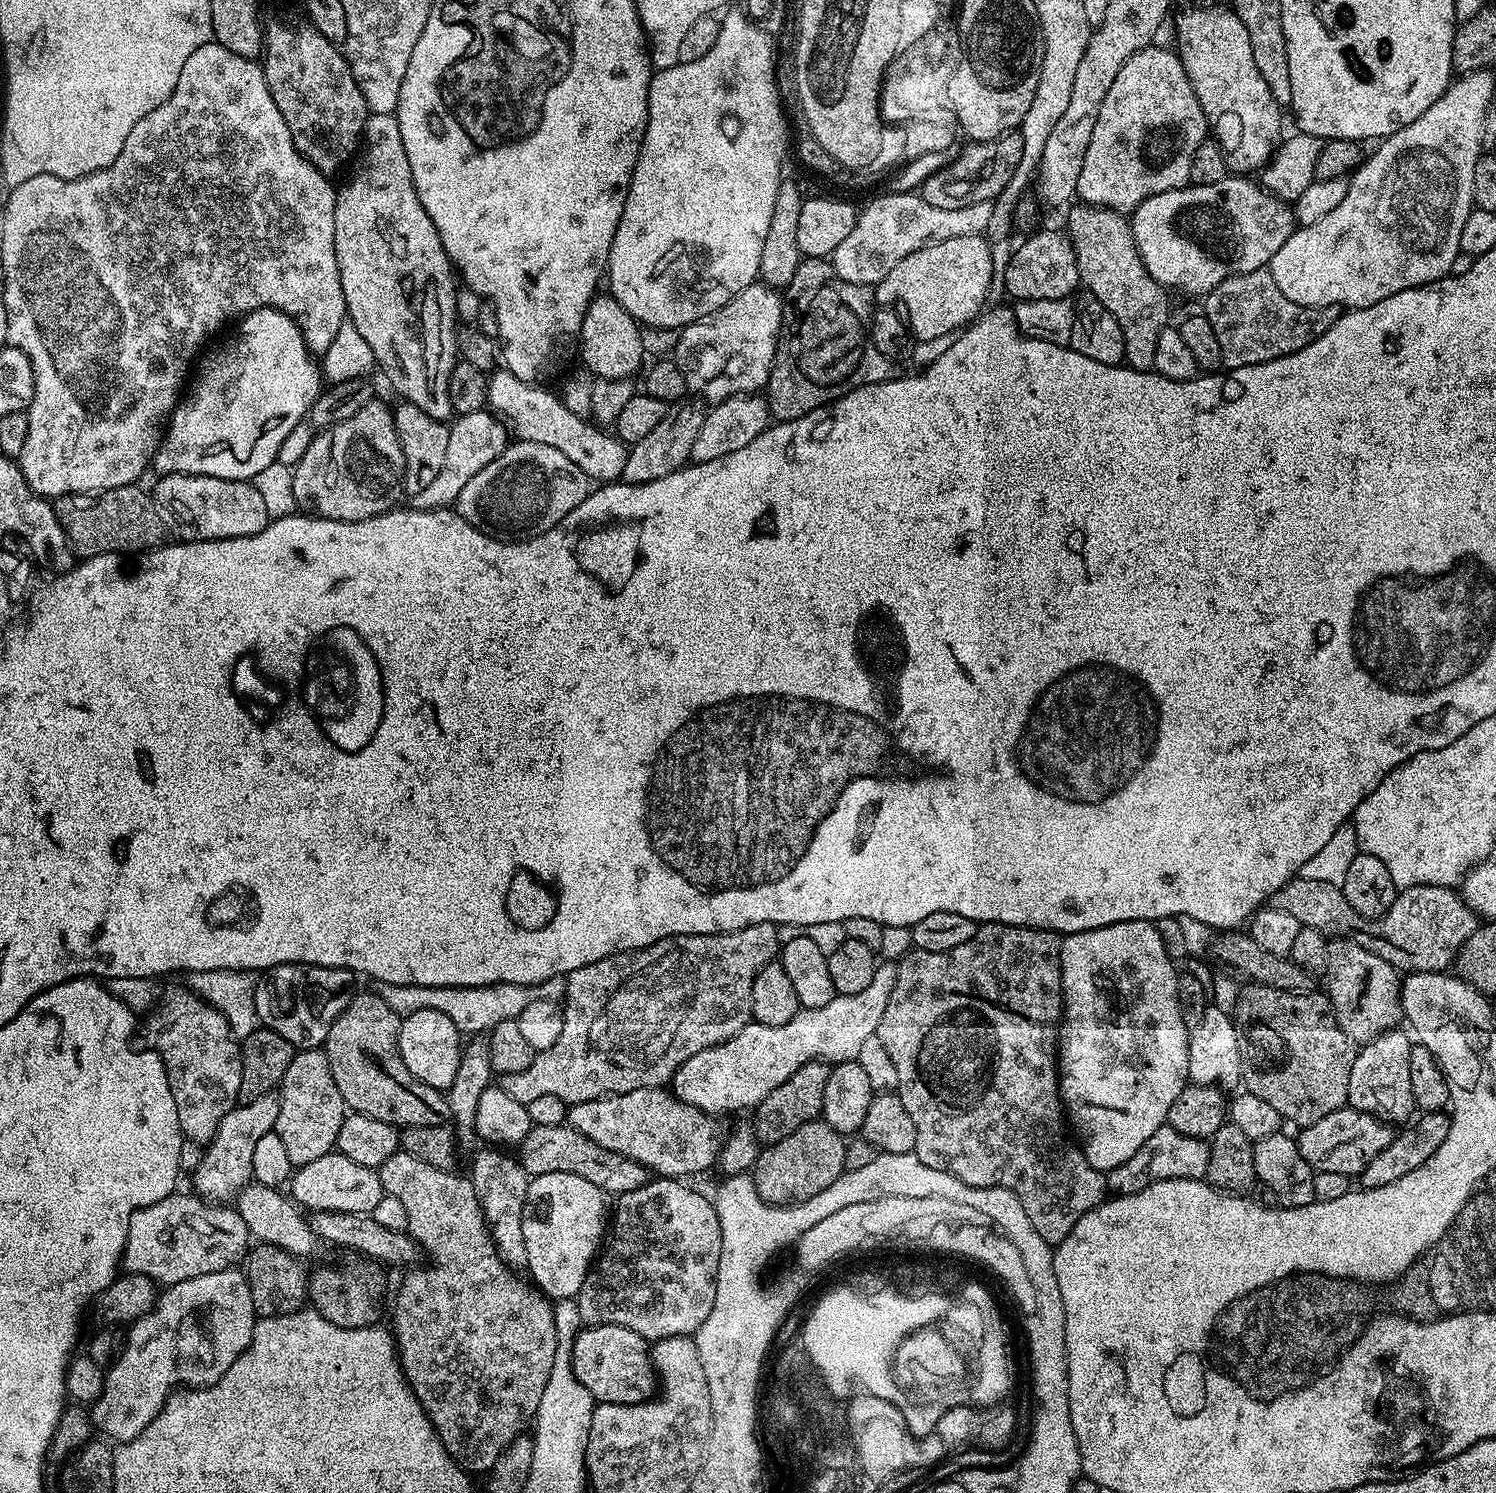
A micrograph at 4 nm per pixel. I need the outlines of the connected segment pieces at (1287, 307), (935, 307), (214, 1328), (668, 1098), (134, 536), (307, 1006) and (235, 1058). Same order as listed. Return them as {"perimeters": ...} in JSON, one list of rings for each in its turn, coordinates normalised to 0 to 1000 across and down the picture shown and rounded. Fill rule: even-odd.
{"perimeters":[[[[847,179],[820,186],[804,199],[803,204],[803,211],[809,216],[811,226],[814,226],[819,247],[838,245],[865,237],[870,234],[870,232],[876,232],[876,229],[886,224],[897,210],[892,204],[876,206],[862,202],[862,200],[852,192],[852,186]]],[[[655,157],[641,158],[632,159],[632,162],[620,163],[616,167],[611,167],[611,170],[606,170],[606,173],[603,173],[603,175],[600,175],[600,178],[598,178],[598,181],[595,181],[595,184],[585,191],[584,198],[589,204],[594,205],[597,202],[601,204],[607,215],[608,223],[612,227],[613,225],[615,228],[628,228],[630,225],[636,226],[641,223],[656,211],[658,206],[658,200],[663,193],[663,187],[663,171],[660,160]]],[[[160,849],[146,851],[143,853],[132,853],[132,856],[110,862],[106,866],[104,874],[85,890],[83,906],[72,917],[68,934],[61,941],[62,954],[66,958],[68,956],[73,962],[73,965],[92,965],[95,958],[98,958],[98,955],[100,955],[103,949],[110,944],[112,936],[121,928],[129,931],[146,926],[167,902],[172,883],[166,855]]],[[[444,727],[383,739],[380,743],[379,752],[392,760],[394,765],[400,765],[400,768],[426,778],[441,789],[460,789],[457,788],[471,785],[481,776],[483,758],[481,761],[479,748],[456,738]]],[[[91,324],[79,326],[76,328],[70,330],[47,330],[43,332],[38,332],[36,335],[37,346],[43,356],[43,360],[45,362],[46,368],[51,370],[51,373],[58,374],[60,372],[68,372],[68,371],[96,371],[102,369],[110,364],[110,348],[108,341],[104,334],[99,332]]],[[[189,646],[173,654],[170,673],[174,687],[191,695],[196,703],[213,702],[223,687],[223,682],[231,676],[239,664],[239,652],[235,648],[219,648],[212,646]]],[[[121,660],[110,667],[110,670],[105,672],[98,678],[99,697],[101,704],[108,709],[111,714],[111,719],[114,725],[114,730],[116,733],[116,741],[119,741],[119,752],[124,762],[130,766],[136,768],[143,762],[148,749],[158,741],[161,736],[160,728],[162,727],[162,709],[160,708],[160,699],[156,693],[154,687],[148,678],[136,670],[130,664]]]]}

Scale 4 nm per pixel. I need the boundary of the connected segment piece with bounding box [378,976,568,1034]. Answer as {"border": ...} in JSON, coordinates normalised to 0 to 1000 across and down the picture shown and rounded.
{"border":[[[379,654],[365,655],[362,659],[328,659],[328,660],[263,660],[254,659],[253,666],[261,676],[263,676],[268,682],[277,679],[277,676],[293,676],[306,687],[309,693],[326,693],[329,691],[333,685],[344,683],[356,671],[374,671],[376,670],[380,660]]]}

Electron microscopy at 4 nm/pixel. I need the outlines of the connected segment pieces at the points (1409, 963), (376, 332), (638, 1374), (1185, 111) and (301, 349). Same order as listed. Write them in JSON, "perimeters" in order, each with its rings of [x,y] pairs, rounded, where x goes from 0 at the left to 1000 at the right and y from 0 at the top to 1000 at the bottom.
{"perimeters":[[[[864,588],[851,599],[849,605],[868,615],[870,622],[878,622],[887,628],[908,631],[908,634],[916,636],[916,639],[921,639],[921,642],[929,644],[939,652],[968,651],[973,646],[977,634],[988,620],[988,614],[978,599],[973,594],[965,592],[935,595],[929,610],[921,615],[908,612],[908,610],[900,604],[898,594],[889,591]]],[[[252,75],[247,77],[243,82],[242,98],[237,110],[238,116],[230,127],[228,125],[225,128],[223,138],[223,167],[229,186],[229,197],[233,206],[232,214],[239,218],[247,234],[250,234],[251,246],[257,248],[257,253],[262,257],[268,269],[279,272],[279,275],[285,275],[287,280],[301,282],[303,277],[301,272],[301,248],[306,240],[306,190],[295,165],[295,159],[293,159],[287,143],[285,143],[282,135],[279,135],[274,117],[274,106],[271,106],[269,87],[266,87],[264,77]]],[[[395,888],[388,889],[384,899],[382,905],[384,920],[392,931],[394,931],[396,937],[402,940],[428,940],[430,938],[435,938],[440,932],[440,922],[436,915],[434,898],[430,898],[424,891],[418,891],[418,888]]],[[[773,31],[764,32],[753,39],[734,74],[734,82],[731,82],[731,90],[719,125],[719,131],[725,137],[756,143],[766,133],[791,126],[795,121],[798,100],[801,100],[808,90],[806,76],[803,76],[803,71],[801,71],[801,63],[798,63],[798,58],[795,58],[795,52],[793,52],[788,37],[783,31]]],[[[173,206],[166,209],[157,220],[158,226],[155,230],[140,236],[136,242],[133,242],[134,247],[132,249],[130,247],[128,255],[128,263],[126,265],[125,263],[118,270],[111,282],[107,298],[104,299],[104,305],[100,311],[102,317],[104,315],[107,319],[139,319],[139,265],[147,265],[147,260],[150,260],[150,249],[152,249],[152,260],[150,260],[150,271],[152,271],[152,279],[147,279],[147,281],[144,281],[144,292],[142,292],[142,297],[144,297],[144,300],[142,300],[142,308],[147,311],[150,320],[168,323],[174,315],[181,310],[186,308],[189,311],[197,312],[202,304],[207,301],[210,287],[207,283],[202,282],[215,262],[215,249],[212,244],[211,246],[209,244],[209,236],[207,236],[198,215],[184,206]]]]}

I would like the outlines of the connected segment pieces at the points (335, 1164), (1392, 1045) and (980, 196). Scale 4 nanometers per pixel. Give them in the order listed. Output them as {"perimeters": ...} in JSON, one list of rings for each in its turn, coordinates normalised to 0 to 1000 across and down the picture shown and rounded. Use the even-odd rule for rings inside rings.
{"perimeters":[[[[223,770],[215,773],[215,776],[210,776],[210,778],[205,778],[205,781],[196,784],[194,800],[203,810],[248,813],[250,808],[255,805],[257,800],[252,783],[239,781],[239,778],[231,776],[231,773]]],[[[936,691],[925,691],[907,704],[905,714],[902,717],[900,739],[900,741],[907,742],[908,745],[920,747],[931,754],[943,751],[944,745],[947,744],[945,730],[943,730],[943,703],[945,697],[941,691],[939,691],[939,692]]],[[[681,88],[674,88],[664,94],[653,94],[645,97],[632,113],[622,116],[618,119],[618,124],[614,126],[614,131],[622,135],[622,138],[628,138],[630,141],[640,141],[643,138],[651,138],[651,135],[665,135],[666,131],[670,130],[672,122],[675,122],[675,117],[678,117],[678,113],[680,112],[680,109],[683,106],[683,92]]]]}

